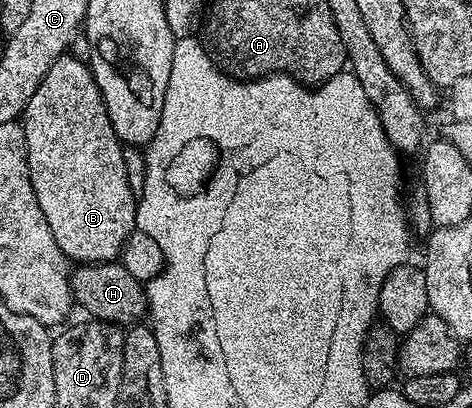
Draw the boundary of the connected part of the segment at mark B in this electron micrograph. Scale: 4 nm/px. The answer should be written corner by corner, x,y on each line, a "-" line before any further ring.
58,58
45,72
45,80
37,84
33,100
23,109
21,125
25,132
25,148
29,164
29,180
33,180
33,192
45,220
49,220
49,232
57,240
57,248
75,264
114,262
122,255
123,246
136,229
135,203
126,175
125,149
113,132
113,124
107,115
105,100
91,74
90,65
79,58

